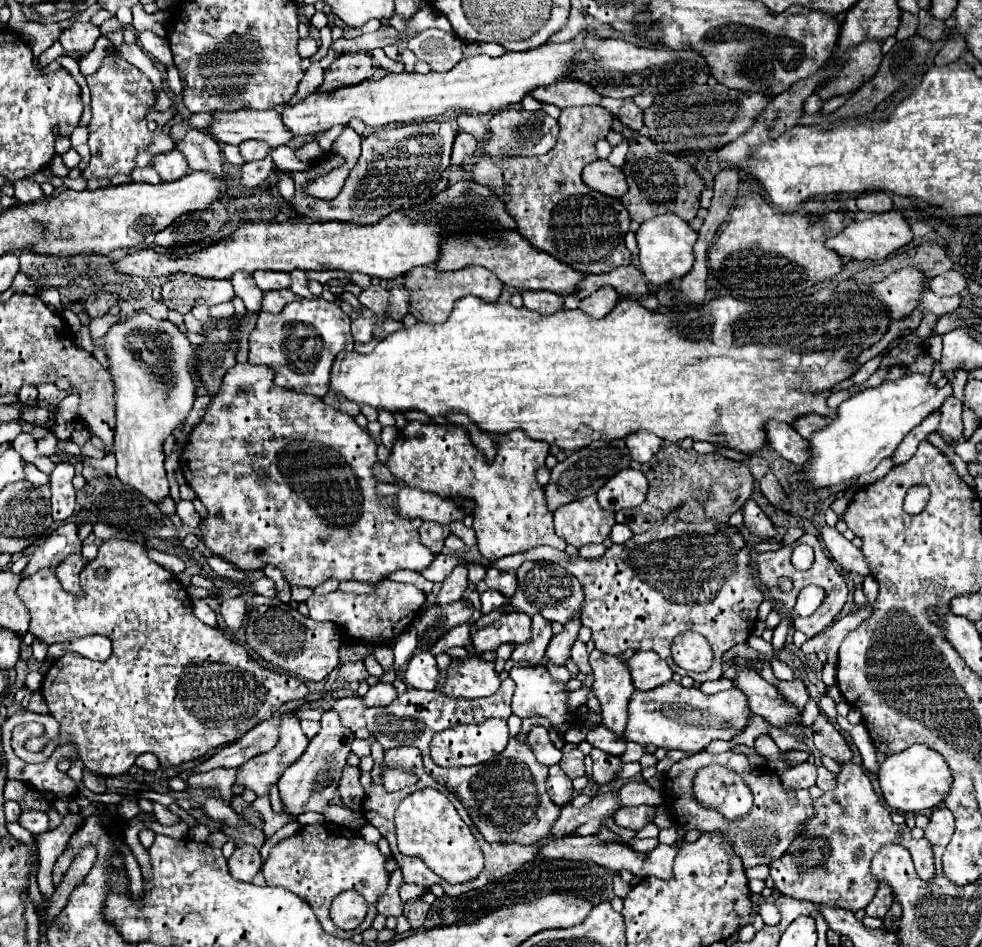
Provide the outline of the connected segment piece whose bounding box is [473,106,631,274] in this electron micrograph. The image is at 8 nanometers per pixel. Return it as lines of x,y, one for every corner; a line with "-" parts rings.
601,106
563,108
563,110
561,110
561,116
559,116
559,128
561,128
561,130
559,130
559,140
557,140
555,148
549,150
545,156
531,156
531,158
517,156
517,158
501,158
501,160
497,160
497,158
489,160
489,158
485,156
485,158
481,158
481,160
477,162
477,166
473,168
473,180
475,180
477,184
481,184
481,186
487,184
487,186
493,190
493,194
505,198
505,206
507,206
505,210
509,210
509,216
515,218
515,222
517,222
519,234
525,236
525,238
533,244
535,250
541,250
541,252
551,254
553,258
557,258
557,260
563,262
563,264
569,264
573,270
577,270
577,272
581,272
581,274
607,274
607,272
611,272
611,270
615,270
615,268
619,268
619,266
629,266
629,264
631,264
631,254
629,254
629,250
625,248
625,234
629,232
629,222
631,222
631,220
629,220
629,212
625,210
625,206
621,204
621,200
609,198
609,196
605,196
605,194
597,194
595,190
587,188
587,186
583,184
583,180
581,180
581,168
585,168
589,162
595,162
595,160
597,160
595,142
597,142
599,138
605,138
605,136
609,134
611,122
613,122
613,116
611,116
605,108
601,108

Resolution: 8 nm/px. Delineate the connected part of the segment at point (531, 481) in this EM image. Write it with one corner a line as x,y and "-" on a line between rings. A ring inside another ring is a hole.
407,422
407,426
399,432
391,448
391,458
387,462
387,468
399,482
405,482
407,486
413,486
431,494
439,494
441,498
465,496
475,500
477,510
475,510
473,530
477,534
477,546
489,562
495,562
511,554
529,552
531,548
537,548
537,546
553,546
557,550
565,550
567,544
553,530
553,514
547,508
545,492
535,478
535,472
545,464
545,458
549,454
549,444
529,438
523,430
513,430
513,434
505,434
505,438
501,438
501,434
495,434
493,442
497,444
497,456
493,464
487,464
483,452
475,448
475,444
469,438
469,432
463,426
457,426
451,422
445,422
445,424

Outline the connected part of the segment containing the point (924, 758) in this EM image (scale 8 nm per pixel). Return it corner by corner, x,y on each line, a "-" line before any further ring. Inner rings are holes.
915,744
899,754
887,756
887,760
879,768
877,778
885,802
899,812
921,812
921,810
937,808
939,804
943,804
943,798
947,798
953,780
951,770
947,762
941,758
941,754
937,754
935,750
923,744

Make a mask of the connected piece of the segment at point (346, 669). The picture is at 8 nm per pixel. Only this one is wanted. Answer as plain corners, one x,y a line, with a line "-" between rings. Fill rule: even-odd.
345,662
339,670
337,670
337,678
339,680
365,680
369,676
369,672
365,670
363,662

